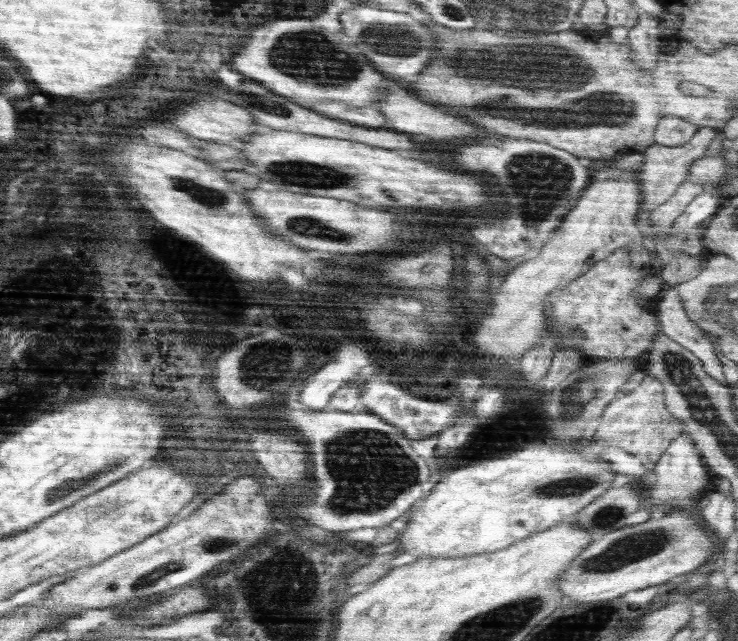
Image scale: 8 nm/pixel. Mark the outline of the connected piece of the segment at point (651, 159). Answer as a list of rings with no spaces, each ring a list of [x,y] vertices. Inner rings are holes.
[[[708,126],[701,127],[686,144],[670,147],[654,142],[654,144],[646,148],[644,152],[645,163],[640,174],[638,174],[638,181],[640,181],[640,186],[642,186],[642,194],[640,194],[642,195],[642,202],[639,212],[644,212],[645,210],[652,212],[660,204],[664,204],[666,200],[670,200],[670,197],[676,192],[678,186],[685,180],[692,163],[696,162],[698,158],[702,158],[708,145],[716,137],[717,132],[718,130]]]

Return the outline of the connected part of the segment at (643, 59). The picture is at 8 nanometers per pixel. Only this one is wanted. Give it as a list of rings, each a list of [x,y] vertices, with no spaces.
[[[640,12],[636,26],[628,31],[628,46],[632,50],[630,58],[638,64],[640,70],[654,70],[658,62],[658,48],[662,42],[659,18]]]

